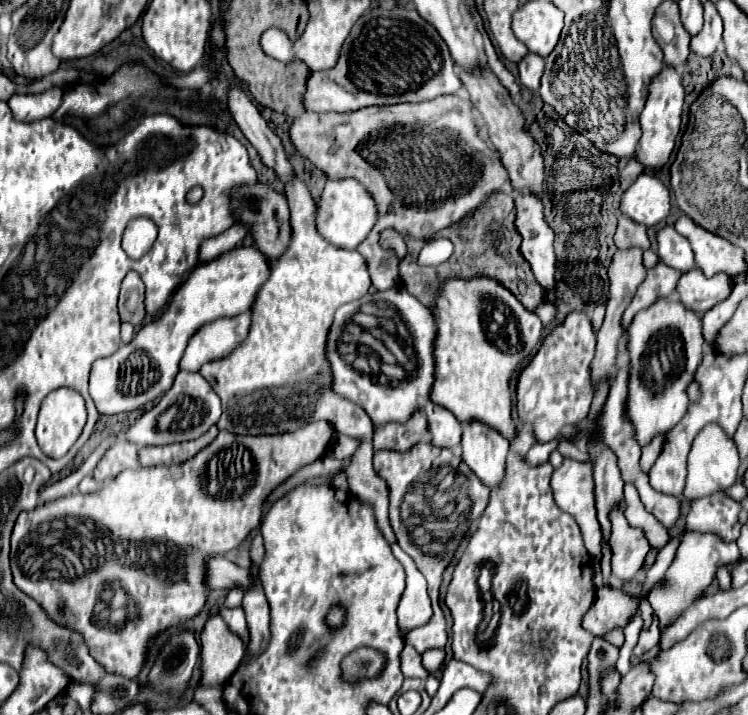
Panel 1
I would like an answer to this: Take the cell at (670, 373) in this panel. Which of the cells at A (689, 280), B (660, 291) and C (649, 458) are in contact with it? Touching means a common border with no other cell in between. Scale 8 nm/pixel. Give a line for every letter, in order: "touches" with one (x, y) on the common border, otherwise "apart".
A: touches (686, 307)
B: touches (646, 307)
C: touches (654, 438)

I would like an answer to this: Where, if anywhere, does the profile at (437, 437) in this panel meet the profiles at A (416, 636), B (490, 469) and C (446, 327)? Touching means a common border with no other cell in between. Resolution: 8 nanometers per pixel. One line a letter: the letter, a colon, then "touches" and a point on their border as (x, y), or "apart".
A: touches (439, 446)
B: touches (461, 436)
C: touches (447, 410)

